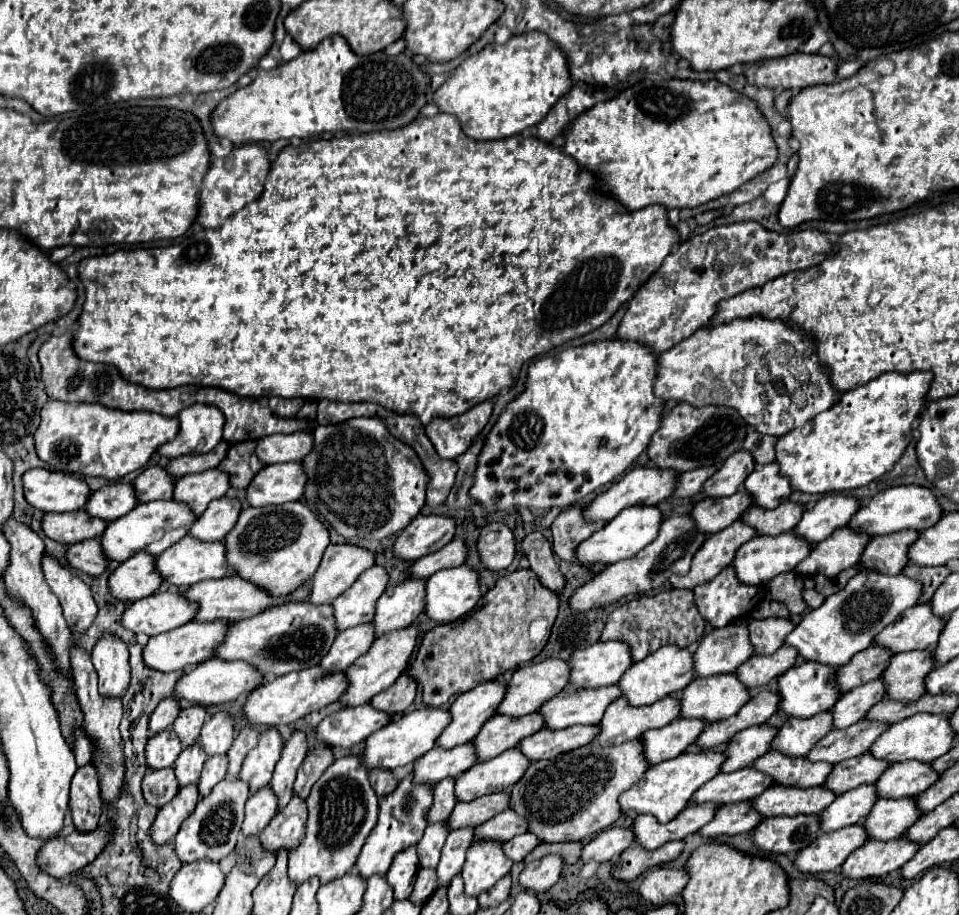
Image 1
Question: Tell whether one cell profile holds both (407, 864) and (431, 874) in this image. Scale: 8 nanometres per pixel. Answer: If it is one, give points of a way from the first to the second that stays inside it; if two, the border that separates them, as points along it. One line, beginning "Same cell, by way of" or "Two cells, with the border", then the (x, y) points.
Two cells, with the border (409, 898), (414, 887), (414, 880), (416, 879), (418, 870), (420, 868)

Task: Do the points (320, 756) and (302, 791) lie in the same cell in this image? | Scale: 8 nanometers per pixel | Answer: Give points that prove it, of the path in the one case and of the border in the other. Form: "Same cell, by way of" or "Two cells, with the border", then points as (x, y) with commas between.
Same cell, by way of (304, 791)

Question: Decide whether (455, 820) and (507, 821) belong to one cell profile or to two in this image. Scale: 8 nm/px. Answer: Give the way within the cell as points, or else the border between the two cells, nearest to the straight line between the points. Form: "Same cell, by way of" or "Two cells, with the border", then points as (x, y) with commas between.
Two cells, with the border (474, 828), (479, 827), (485, 821), (510, 808)

